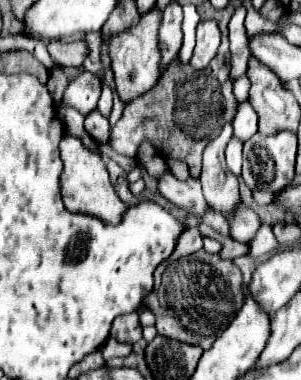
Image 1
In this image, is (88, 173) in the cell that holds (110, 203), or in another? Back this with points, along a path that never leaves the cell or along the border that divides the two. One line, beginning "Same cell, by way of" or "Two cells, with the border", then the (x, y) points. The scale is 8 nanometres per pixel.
Same cell, by way of (98, 189)

